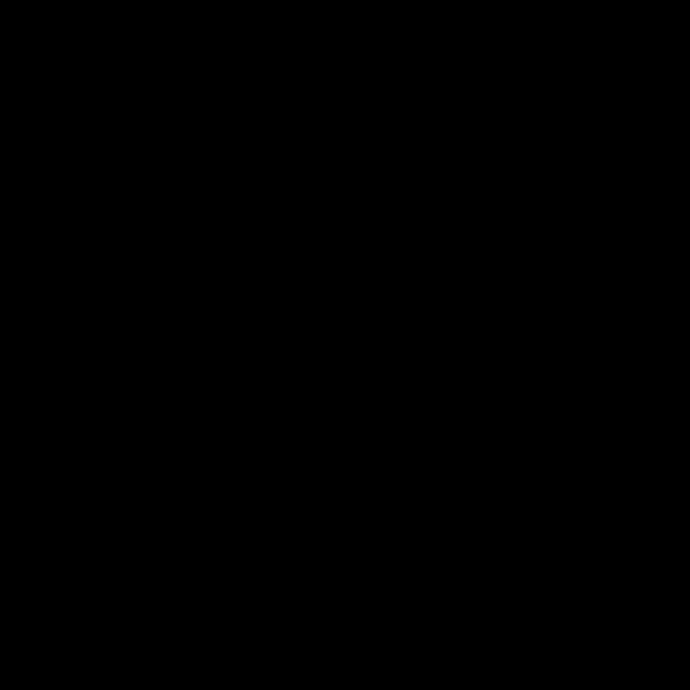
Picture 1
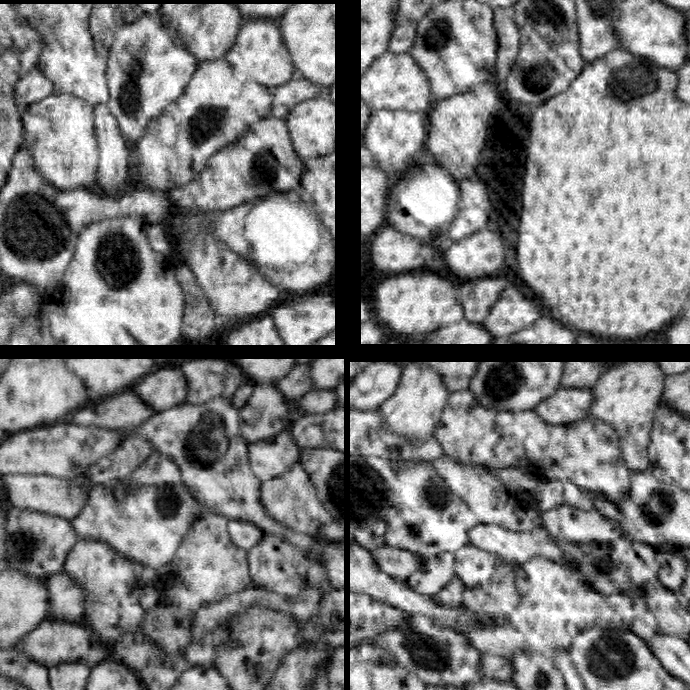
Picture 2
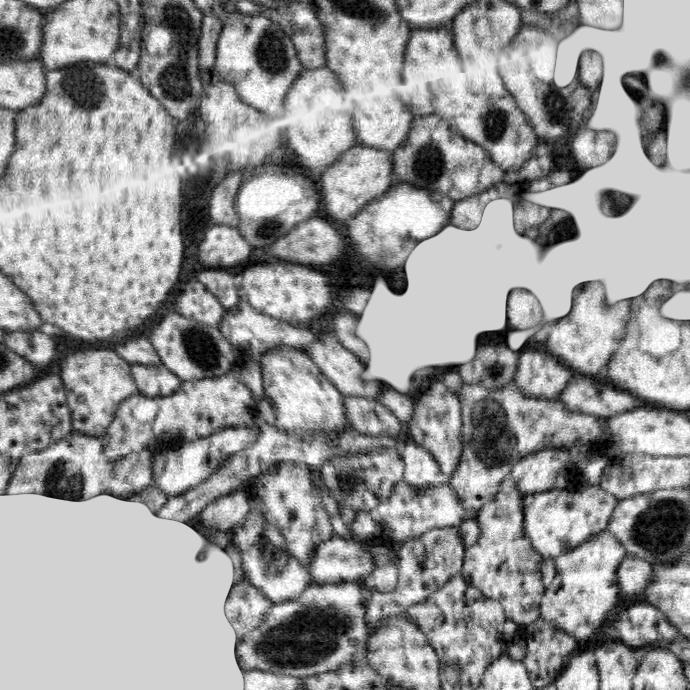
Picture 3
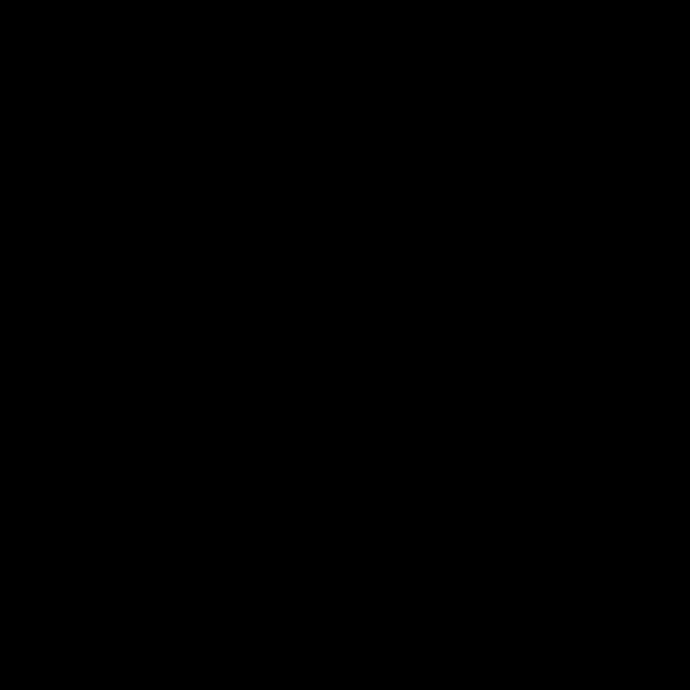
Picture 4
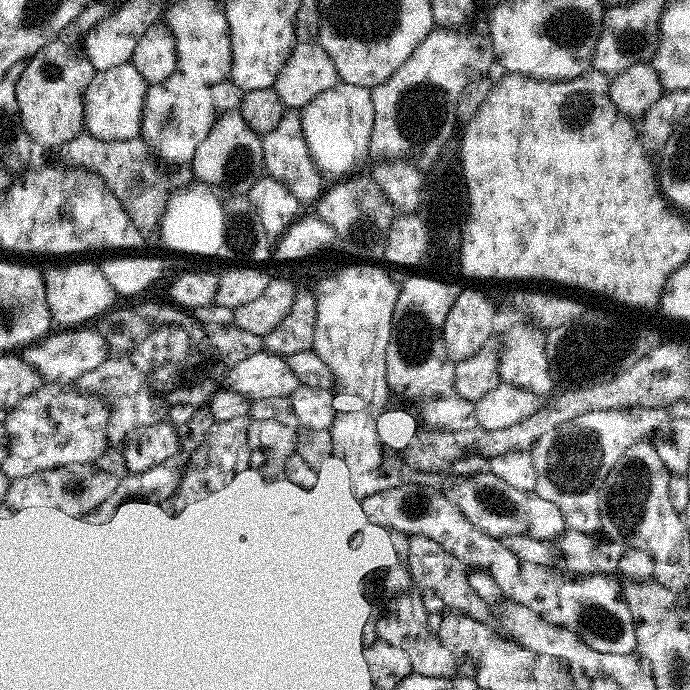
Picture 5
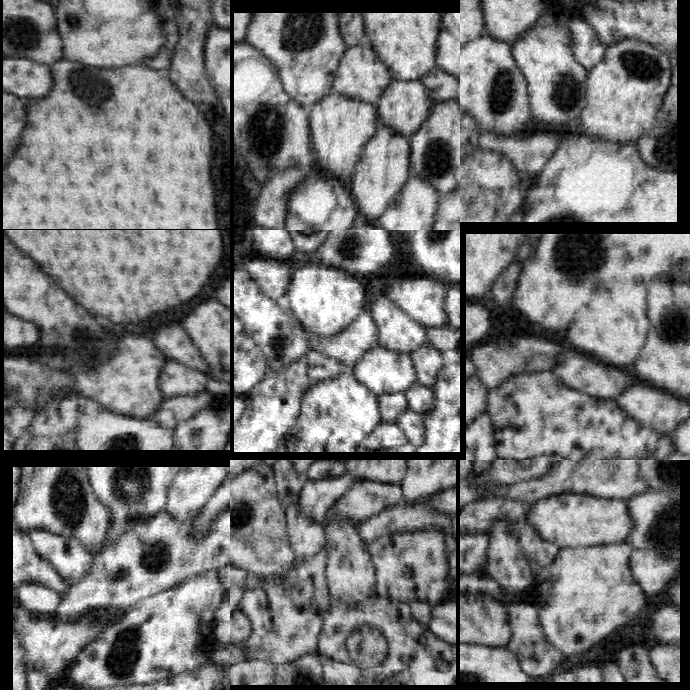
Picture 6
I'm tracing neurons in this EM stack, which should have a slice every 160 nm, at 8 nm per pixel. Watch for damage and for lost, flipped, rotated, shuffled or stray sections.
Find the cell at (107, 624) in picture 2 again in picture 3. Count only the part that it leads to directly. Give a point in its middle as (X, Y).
(584, 590)

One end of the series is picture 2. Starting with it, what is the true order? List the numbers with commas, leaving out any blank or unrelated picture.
2, 3, 6, 5

